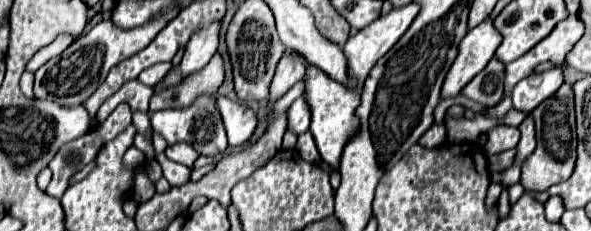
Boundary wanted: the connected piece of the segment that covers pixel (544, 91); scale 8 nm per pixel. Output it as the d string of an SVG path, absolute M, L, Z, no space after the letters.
M554 67L544 73L532 73L514 87L512 91L514 109L524 113L532 111L536 105L554 95L562 83L564 83L564 67Z

